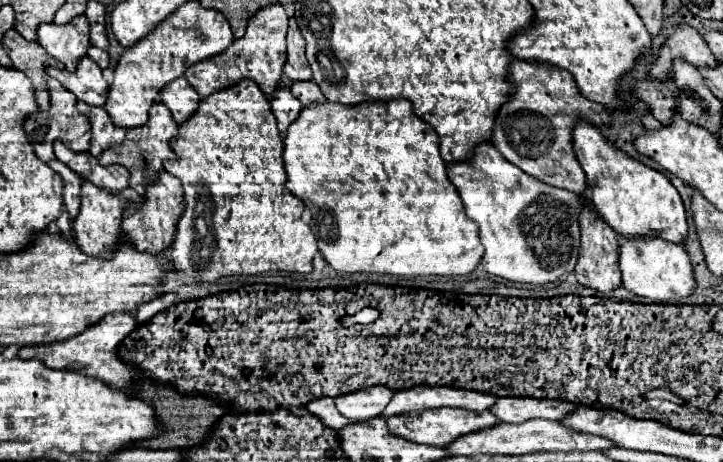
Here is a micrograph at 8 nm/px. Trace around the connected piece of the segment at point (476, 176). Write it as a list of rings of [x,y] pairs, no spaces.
[[[492,143],[478,145],[476,153],[470,159],[474,161],[448,165],[448,177],[462,197],[466,215],[480,227],[480,243],[486,247],[482,267],[490,275],[502,277],[512,283],[528,283],[528,285],[556,283],[560,281],[562,275],[570,273],[580,253],[578,217],[582,213],[582,205],[586,205],[586,199],[566,189],[550,187],[530,177],[528,173],[522,173],[520,169],[516,169],[516,165],[510,165],[504,157],[500,157],[498,149],[494,149]]]

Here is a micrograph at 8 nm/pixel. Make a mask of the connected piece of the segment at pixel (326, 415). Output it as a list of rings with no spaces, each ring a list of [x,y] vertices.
[[[320,397],[318,401],[310,401],[310,403],[306,405],[306,409],[308,409],[312,415],[320,417],[328,427],[332,427],[332,429],[340,429],[340,427],[342,427],[342,413],[336,411],[336,405],[334,405],[332,399]]]

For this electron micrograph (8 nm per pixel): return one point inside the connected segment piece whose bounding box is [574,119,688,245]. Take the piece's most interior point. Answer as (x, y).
(636, 201)

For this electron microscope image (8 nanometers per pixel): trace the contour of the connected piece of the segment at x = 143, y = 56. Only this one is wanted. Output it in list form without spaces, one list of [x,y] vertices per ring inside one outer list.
[[[198,1],[182,5],[146,39],[138,41],[134,47],[128,47],[120,57],[114,71],[114,83],[104,105],[112,117],[112,123],[124,129],[146,125],[148,109],[156,101],[160,89],[164,89],[170,81],[184,77],[190,65],[224,53],[230,47],[230,41],[234,41],[234,35],[222,13],[202,7]]]

